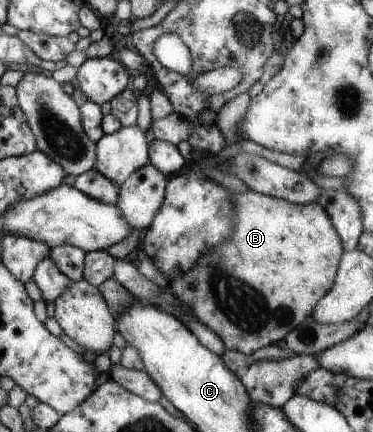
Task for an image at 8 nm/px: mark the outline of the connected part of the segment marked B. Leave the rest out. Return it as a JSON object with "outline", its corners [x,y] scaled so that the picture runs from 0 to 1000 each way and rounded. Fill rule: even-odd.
{"outline":[[[676,438],[654,449],[619,449],[625,458],[625,537],[590,569],[558,576],[528,602],[525,616],[504,634],[493,634],[461,653],[453,667],[485,697],[493,697],[523,722],[536,748],[547,748],[571,771],[579,771],[601,794],[606,810],[638,813],[657,822],[686,815],[694,806],[718,799],[740,799],[775,769],[783,769],[802,750],[810,750],[834,731],[853,697],[890,667],[917,586],[922,583],[912,544],[895,528],[879,493],[850,468],[823,475],[796,475],[761,461],[705,451]]]}

